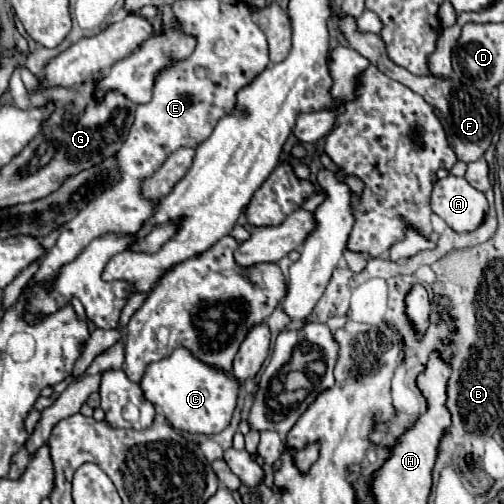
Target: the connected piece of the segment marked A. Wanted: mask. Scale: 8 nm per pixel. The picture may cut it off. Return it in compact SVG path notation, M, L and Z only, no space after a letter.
M447 175L433 183L431 209L457 233L475 231L483 223L485 207L485 195L463 177Z

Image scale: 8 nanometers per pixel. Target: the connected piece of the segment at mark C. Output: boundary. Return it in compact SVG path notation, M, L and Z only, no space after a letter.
M175 349L167 359L151 363L139 387L143 389L145 399L151 401L175 429L203 435L221 433L229 425L239 389L231 375L207 367L187 349Z

